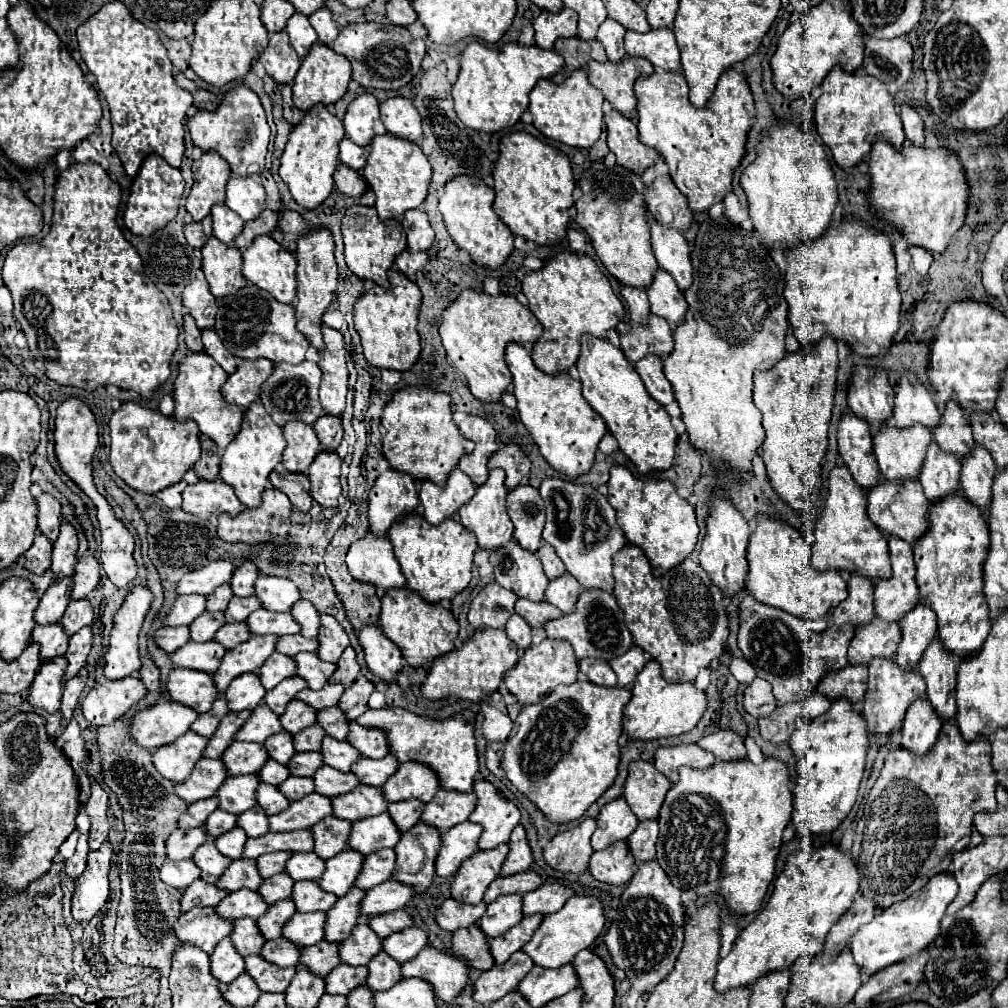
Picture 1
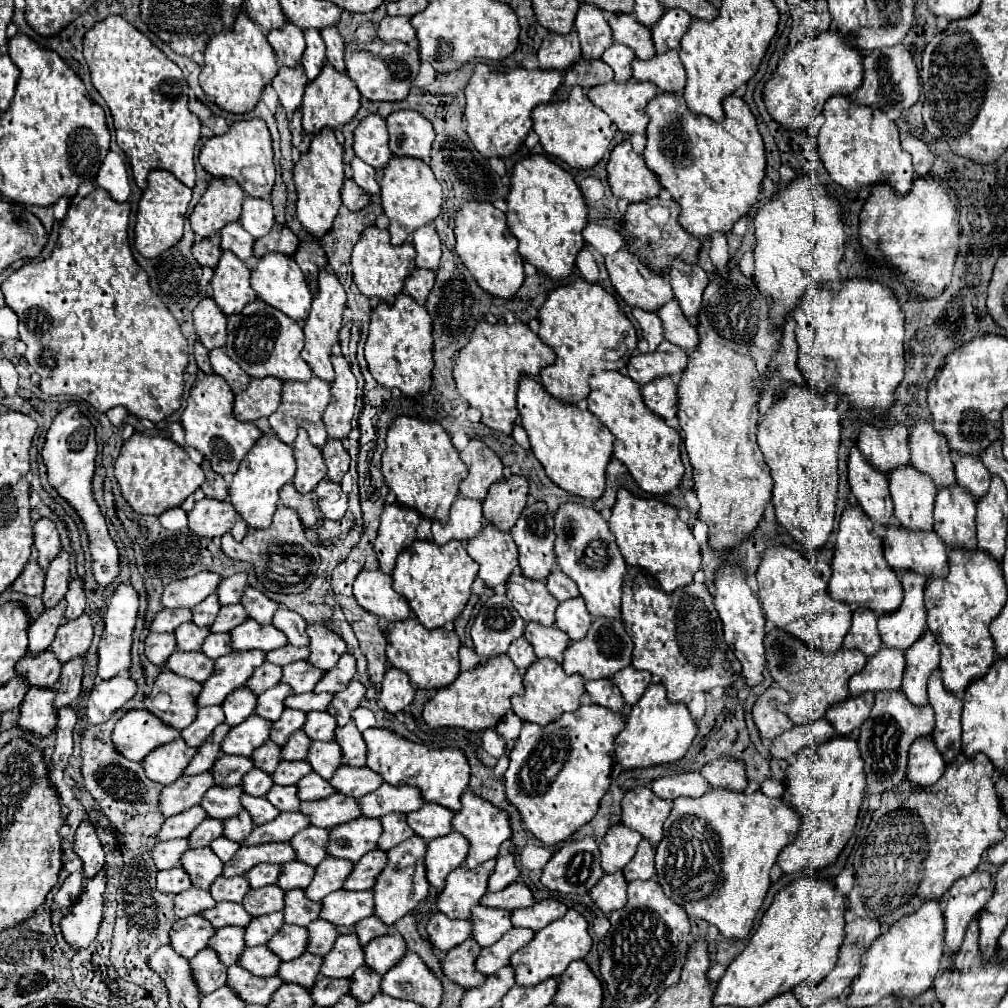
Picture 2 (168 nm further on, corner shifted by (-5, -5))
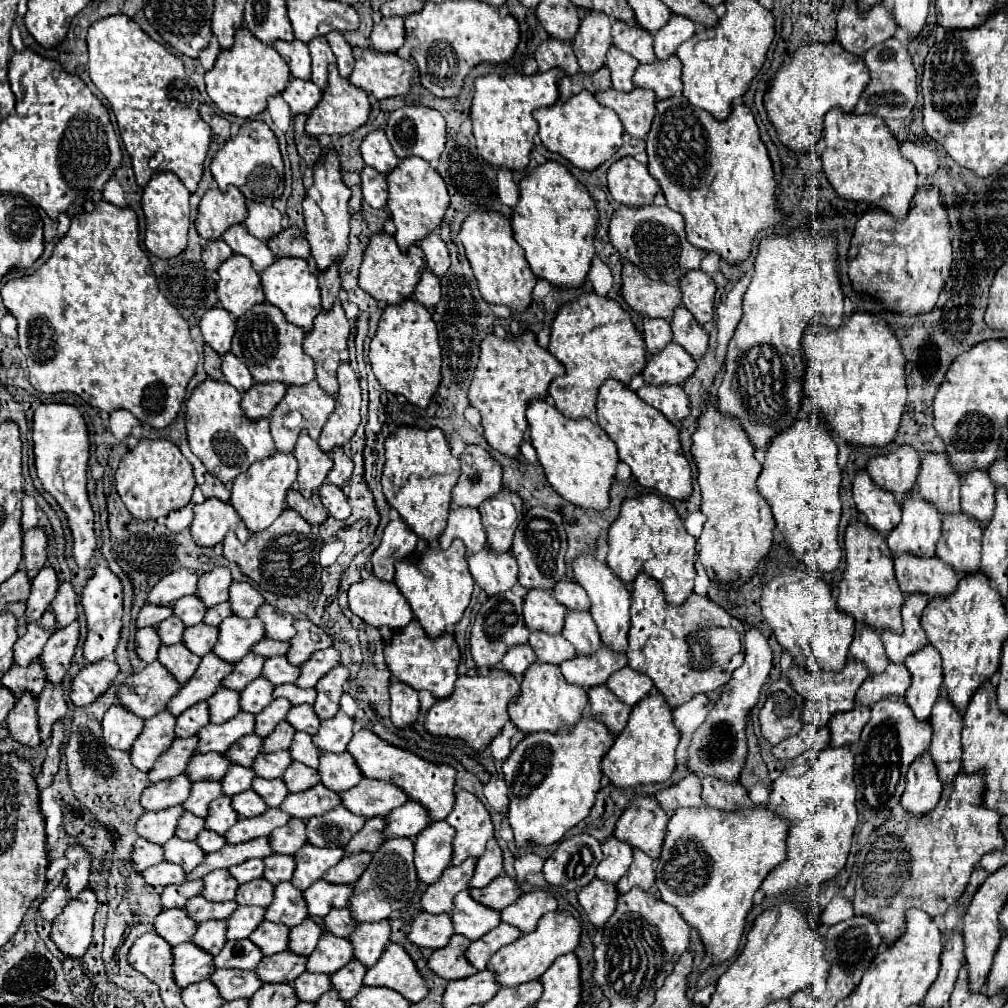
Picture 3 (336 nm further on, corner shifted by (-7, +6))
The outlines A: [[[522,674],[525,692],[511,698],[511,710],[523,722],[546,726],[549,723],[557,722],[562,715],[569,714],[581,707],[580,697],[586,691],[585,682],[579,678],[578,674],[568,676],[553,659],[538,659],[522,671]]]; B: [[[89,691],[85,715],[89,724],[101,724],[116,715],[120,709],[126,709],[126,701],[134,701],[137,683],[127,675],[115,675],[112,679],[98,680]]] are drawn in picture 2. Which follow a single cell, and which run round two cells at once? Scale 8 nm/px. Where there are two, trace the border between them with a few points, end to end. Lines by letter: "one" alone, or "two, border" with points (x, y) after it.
A: one
B: one

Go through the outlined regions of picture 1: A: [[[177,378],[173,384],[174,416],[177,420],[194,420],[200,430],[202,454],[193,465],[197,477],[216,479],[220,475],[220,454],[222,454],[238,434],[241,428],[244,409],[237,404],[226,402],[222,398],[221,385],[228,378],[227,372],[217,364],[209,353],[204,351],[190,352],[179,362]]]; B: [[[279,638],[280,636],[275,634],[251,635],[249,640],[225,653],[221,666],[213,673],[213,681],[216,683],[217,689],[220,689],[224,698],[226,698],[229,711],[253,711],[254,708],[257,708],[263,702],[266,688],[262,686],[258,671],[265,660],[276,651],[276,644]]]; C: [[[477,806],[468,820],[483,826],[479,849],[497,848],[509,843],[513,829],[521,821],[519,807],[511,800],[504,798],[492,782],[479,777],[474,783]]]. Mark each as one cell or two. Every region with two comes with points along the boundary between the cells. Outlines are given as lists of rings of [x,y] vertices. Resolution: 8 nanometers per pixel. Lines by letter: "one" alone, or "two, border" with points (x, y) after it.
A: two, border (200, 435), (206, 435), (216, 445), (219, 454)
B: two, border (257, 673), (253, 671), (241, 673), (226, 687), (223, 694)
C: one

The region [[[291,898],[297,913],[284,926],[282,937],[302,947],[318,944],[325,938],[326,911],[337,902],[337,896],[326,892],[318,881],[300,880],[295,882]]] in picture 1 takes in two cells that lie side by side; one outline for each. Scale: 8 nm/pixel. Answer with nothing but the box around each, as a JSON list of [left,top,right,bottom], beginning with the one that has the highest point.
[[291,880,338,913],[282,911,326,947]]

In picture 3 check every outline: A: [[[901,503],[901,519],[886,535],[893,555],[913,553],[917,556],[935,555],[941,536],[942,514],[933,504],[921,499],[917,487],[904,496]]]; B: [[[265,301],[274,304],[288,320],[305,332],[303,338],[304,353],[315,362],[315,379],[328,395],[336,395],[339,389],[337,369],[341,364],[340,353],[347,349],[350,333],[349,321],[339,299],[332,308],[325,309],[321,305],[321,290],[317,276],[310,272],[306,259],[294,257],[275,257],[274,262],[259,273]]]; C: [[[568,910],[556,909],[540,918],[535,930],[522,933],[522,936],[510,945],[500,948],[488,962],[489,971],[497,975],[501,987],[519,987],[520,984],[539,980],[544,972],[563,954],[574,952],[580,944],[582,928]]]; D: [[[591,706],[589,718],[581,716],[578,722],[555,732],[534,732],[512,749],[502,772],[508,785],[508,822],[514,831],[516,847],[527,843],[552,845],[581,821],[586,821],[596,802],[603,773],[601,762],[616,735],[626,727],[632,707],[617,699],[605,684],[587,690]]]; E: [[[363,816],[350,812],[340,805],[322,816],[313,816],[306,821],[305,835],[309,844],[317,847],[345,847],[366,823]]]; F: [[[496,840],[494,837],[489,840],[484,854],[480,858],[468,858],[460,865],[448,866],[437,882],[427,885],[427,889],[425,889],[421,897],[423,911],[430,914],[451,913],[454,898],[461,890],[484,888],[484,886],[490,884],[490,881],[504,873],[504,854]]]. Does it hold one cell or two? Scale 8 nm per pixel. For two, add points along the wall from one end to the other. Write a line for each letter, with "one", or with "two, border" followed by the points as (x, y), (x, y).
A: one
B: two, border (324, 308), (314, 317), (312, 325), (306, 333)
C: one
D: two, border (592, 716), (599, 719), (615, 735)
E: one
F: two, border (477, 859), (475, 870), (468, 882), (471, 887)

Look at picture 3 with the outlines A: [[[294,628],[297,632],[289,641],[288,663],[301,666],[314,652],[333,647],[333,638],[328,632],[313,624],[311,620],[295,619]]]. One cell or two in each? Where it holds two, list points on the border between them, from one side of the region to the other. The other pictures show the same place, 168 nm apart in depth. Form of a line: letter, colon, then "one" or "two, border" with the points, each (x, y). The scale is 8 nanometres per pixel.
A: one

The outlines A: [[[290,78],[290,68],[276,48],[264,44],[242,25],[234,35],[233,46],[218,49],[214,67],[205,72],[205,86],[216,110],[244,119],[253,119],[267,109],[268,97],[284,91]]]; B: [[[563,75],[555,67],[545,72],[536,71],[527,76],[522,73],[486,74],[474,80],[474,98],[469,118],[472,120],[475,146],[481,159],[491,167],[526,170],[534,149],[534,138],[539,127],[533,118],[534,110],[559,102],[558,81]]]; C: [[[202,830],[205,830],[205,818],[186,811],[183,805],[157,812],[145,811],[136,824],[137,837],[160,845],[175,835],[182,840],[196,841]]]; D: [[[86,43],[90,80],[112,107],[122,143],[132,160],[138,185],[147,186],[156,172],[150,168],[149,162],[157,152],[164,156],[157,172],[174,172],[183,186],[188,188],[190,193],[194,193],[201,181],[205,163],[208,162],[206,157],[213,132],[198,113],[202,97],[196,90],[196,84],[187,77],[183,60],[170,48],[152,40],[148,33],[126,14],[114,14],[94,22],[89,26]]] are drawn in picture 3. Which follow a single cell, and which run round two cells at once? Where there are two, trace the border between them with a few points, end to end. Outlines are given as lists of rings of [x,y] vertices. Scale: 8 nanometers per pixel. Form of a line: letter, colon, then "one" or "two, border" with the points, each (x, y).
A: one
B: one
C: two, border (187, 811), (179, 818), (175, 828), (176, 834)
D: one

